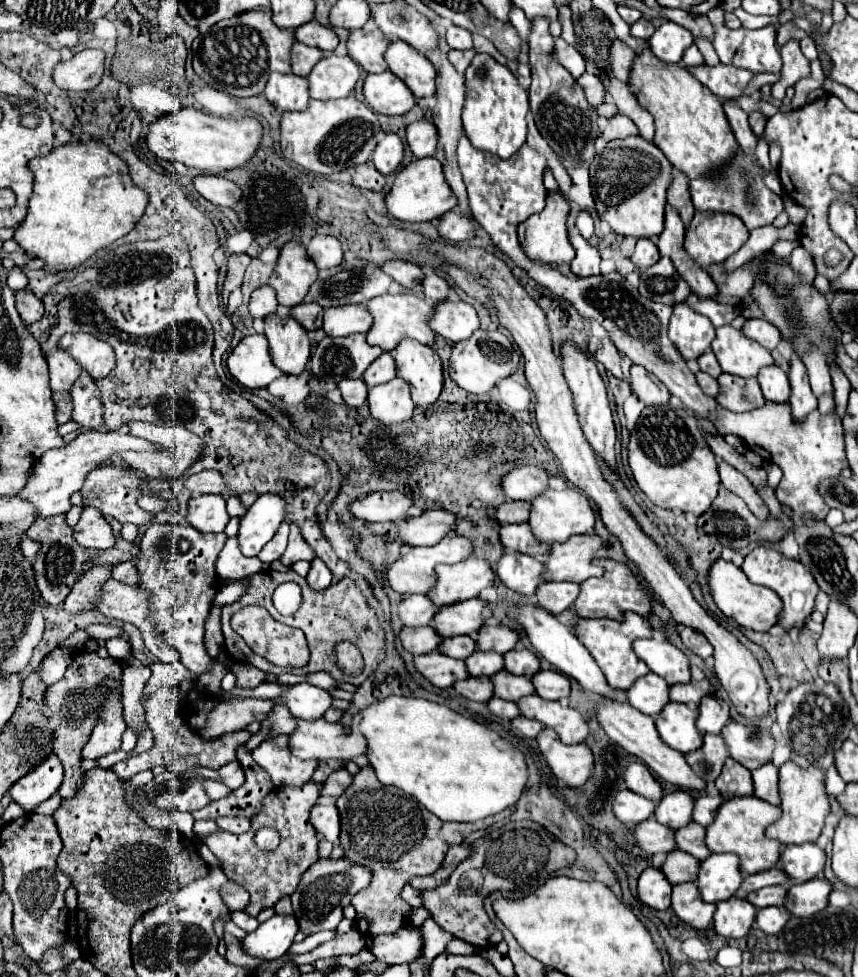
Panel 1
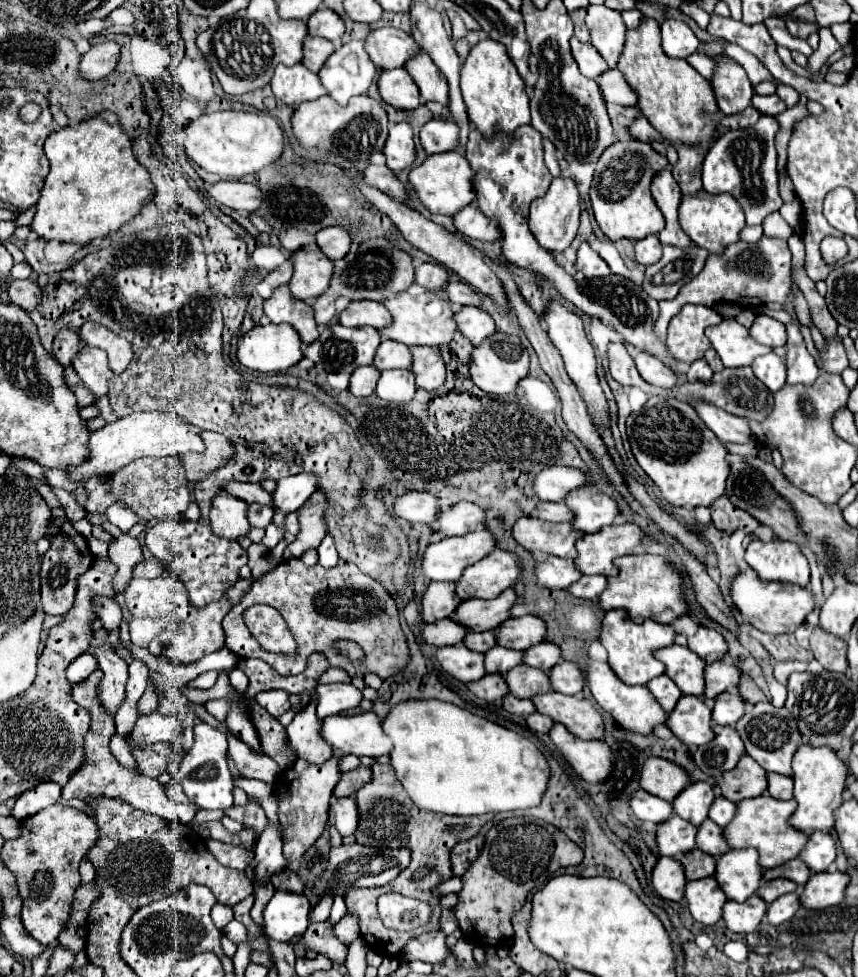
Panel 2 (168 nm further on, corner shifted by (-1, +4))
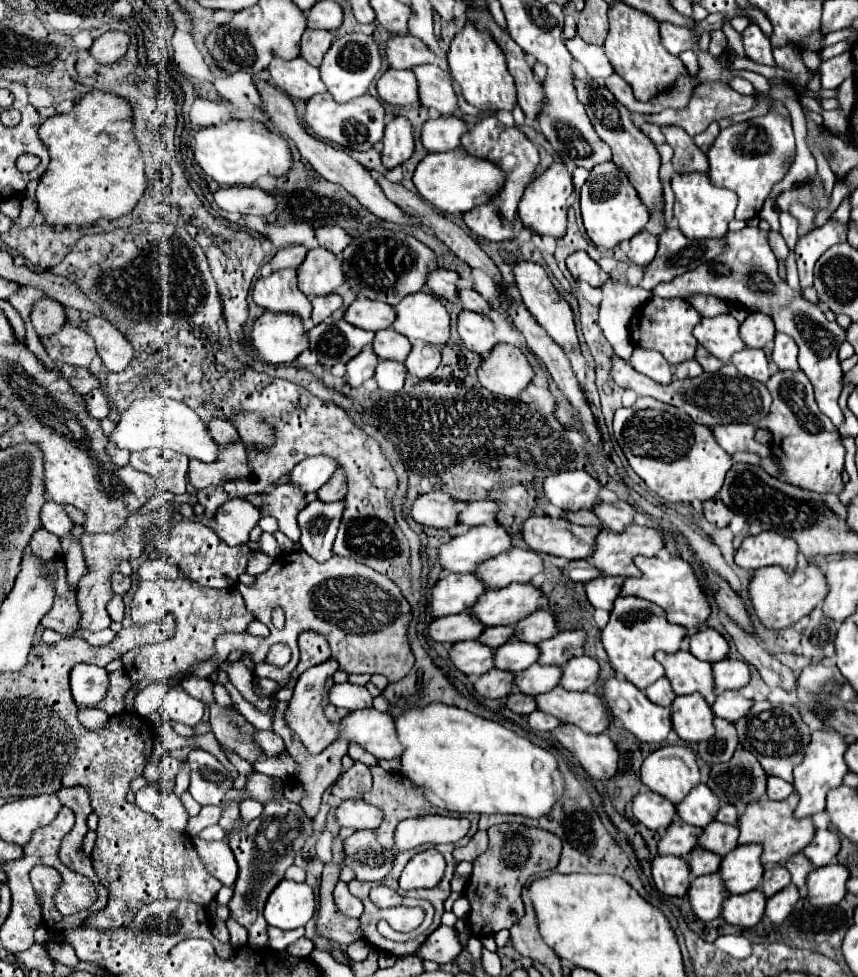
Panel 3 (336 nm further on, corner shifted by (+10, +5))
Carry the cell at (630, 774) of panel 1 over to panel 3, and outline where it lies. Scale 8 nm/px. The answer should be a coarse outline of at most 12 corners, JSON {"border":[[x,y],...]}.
{"border":[[662,746],[640,780],[676,804],[700,782],[686,746]]}

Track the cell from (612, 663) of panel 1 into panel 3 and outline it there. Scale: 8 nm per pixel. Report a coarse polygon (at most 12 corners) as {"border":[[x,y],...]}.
{"border":[[616,598],[600,632],[612,670],[644,690],[664,676],[656,650],[686,628],[652,602]]}

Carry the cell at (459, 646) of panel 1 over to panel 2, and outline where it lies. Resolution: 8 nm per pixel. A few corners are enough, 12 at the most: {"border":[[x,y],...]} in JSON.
{"border":[[499,631],[467,633],[465,647],[487,653]]}

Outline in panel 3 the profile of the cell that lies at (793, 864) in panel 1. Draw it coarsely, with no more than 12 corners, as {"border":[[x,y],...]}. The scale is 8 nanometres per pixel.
{"border":[[826,811],[815,814],[814,840],[802,854],[816,866],[826,866],[840,850],[829,830]]}

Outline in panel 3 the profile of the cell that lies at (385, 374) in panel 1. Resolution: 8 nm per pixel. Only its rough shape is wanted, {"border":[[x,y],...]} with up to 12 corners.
{"border":[[392,328],[378,330],[372,350],[380,360],[404,362],[410,340]]}

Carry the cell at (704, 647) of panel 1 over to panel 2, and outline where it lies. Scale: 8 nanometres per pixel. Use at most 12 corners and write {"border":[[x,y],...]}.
{"border":[[699,627],[689,649],[707,663],[727,655],[727,641],[715,629]]}

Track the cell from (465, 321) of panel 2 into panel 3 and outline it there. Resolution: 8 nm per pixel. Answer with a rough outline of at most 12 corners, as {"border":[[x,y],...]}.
{"border":[[470,310],[458,314],[462,342],[488,354],[498,342],[488,316]]}

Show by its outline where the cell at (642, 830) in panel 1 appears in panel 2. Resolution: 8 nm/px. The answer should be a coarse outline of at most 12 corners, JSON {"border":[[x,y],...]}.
{"border":[[673,815],[657,825],[659,853],[695,849],[695,825]]}

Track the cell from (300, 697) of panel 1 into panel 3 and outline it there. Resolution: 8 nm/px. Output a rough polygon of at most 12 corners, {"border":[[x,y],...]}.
{"border":[[334,684],[328,702],[360,710],[372,706],[364,686]]}

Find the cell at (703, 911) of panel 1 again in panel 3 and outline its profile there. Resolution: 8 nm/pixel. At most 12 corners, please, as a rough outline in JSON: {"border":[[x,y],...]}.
{"border":[[718,872],[694,878],[692,912],[702,922],[720,916],[730,894]]}

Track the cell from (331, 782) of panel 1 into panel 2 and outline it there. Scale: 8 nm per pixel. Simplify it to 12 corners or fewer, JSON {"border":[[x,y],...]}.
{"border":[[357,767],[343,773],[333,795],[351,797],[367,781],[371,767]]}

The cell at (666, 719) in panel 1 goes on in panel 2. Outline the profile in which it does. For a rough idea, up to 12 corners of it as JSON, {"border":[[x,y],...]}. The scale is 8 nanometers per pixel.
{"border":[[681,697],[667,727],[685,745],[705,745],[715,733],[711,709]]}

